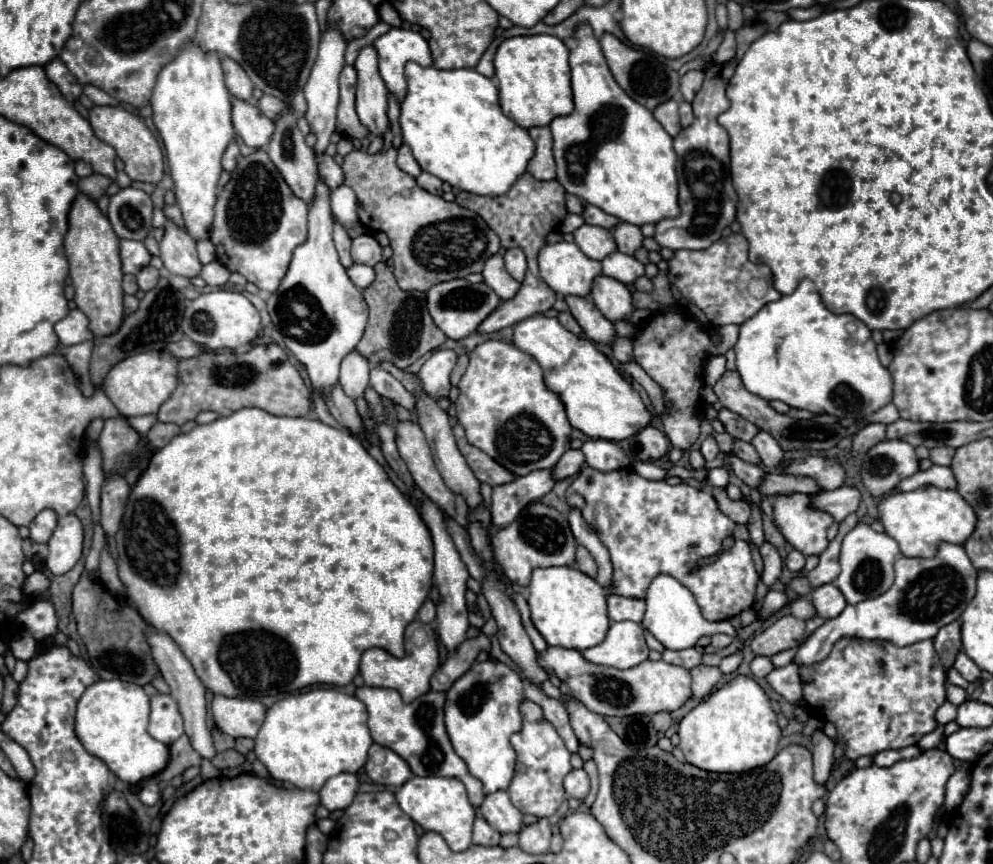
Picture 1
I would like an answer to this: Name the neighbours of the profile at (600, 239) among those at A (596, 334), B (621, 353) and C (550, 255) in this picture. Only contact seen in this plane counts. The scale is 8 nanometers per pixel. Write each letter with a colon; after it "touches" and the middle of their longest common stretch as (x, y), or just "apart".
A: apart
B: apart
C: touches (585, 253)

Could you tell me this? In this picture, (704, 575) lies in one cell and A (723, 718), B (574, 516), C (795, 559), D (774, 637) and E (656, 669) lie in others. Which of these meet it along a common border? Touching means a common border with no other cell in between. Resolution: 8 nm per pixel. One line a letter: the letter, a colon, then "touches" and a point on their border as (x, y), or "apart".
A: apart
B: touches (601, 542)
C: apart
D: apart
E: apart

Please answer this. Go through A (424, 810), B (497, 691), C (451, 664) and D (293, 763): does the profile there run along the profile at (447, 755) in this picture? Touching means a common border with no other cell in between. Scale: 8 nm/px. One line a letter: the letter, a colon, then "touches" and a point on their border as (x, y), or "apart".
A: touches (451, 776)
B: touches (455, 751)
C: touches (438, 690)
D: touches (367, 717)

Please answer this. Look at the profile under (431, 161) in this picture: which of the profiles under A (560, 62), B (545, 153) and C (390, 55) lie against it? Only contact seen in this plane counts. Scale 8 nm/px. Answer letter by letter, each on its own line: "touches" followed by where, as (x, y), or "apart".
A: touches (504, 112)
B: touches (533, 151)
C: touches (405, 75)

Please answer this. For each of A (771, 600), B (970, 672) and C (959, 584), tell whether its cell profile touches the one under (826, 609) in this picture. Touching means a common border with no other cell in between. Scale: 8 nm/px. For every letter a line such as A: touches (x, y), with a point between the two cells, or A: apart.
A: apart
B: apart
C: touches (837, 615)

